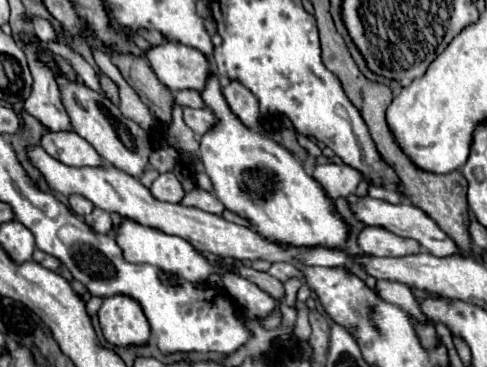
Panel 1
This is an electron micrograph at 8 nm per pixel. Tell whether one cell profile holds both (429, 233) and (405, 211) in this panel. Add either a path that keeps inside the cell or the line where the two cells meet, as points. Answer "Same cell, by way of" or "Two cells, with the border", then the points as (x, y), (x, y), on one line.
Same cell, by way of (419, 221)

